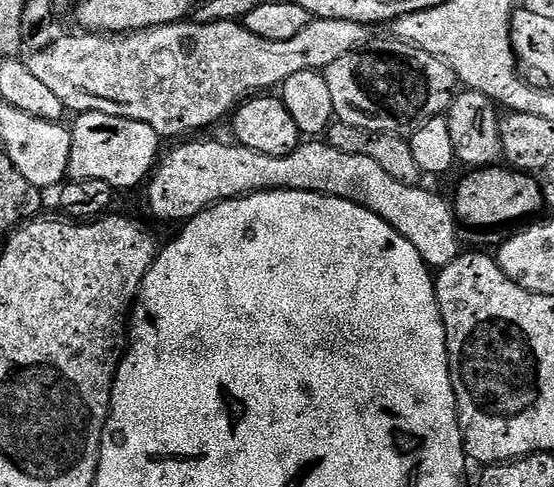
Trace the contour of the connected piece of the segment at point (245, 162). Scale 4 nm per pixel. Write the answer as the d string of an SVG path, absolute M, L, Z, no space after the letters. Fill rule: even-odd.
M325 140L304 141L289 156L265 156L265 152L253 152L253 148L228 142L187 142L158 163L146 190L147 202L161 221L183 224L218 202L244 198L246 194L264 194L267 190L308 190L349 200L381 216L385 224L405 236L405 240L421 252L421 260L425 260L428 267L447 266L461 253L460 227L448 199L446 202L433 191L423 190L422 185L410 186L401 184L401 180L393 180L393 176L373 164L369 156L337 152L337 148Z

